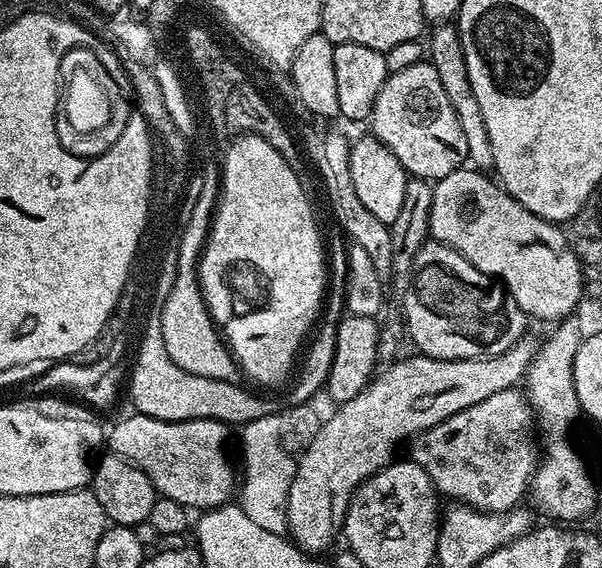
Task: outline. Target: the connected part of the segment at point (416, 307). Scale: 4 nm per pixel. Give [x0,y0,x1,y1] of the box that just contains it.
[402,240,526,360]

